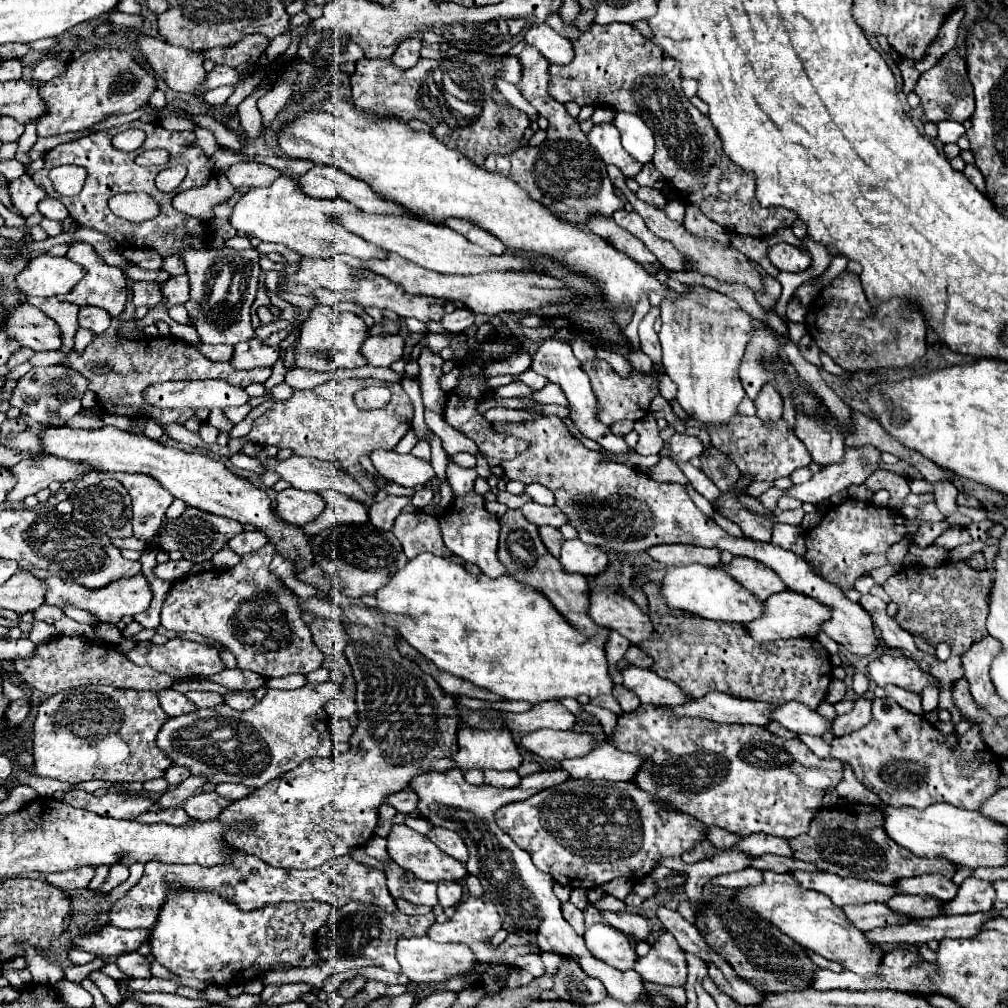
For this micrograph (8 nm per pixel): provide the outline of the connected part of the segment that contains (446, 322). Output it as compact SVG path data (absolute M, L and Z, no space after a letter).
M457 306L455 312L443 316L443 320L441 320L441 324L443 324L443 328L447 332L463 332L473 322L475 322L475 318L473 318L473 314L465 306Z

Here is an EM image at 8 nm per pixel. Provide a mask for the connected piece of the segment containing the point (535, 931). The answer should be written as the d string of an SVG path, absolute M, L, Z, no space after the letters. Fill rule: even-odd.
M453 768L447 772L417 774L417 776L413 776L413 780L409 782L407 788L415 790L419 794L417 810L433 826L443 826L443 828L449 828L459 834L463 832L461 838L465 840L469 854L471 854L471 858L467 860L467 870L469 870L469 874L475 874L481 880L481 886L485 890L489 890L493 902L497 902L497 910L503 918L505 930L509 930L509 926L513 926L513 930L523 934L525 940L537 942L537 946L541 946L543 952L553 950L553 952L573 956L579 962L579 966L583 968L583 972L591 978L601 980L603 986L607 988L607 994L619 1002L625 1002L625 1004L651 1002L651 996L643 984L641 974L637 974L635 970L621 972L621 970L609 966L607 962L595 958L587 950L585 940L579 934L575 934L571 930L569 922L565 922L565 918L561 916L561 902L553 894L555 880L549 874L541 872L531 862L531 856L525 850L521 850L495 824L495 812L501 806L505 806L509 802L523 801L545 788L565 782L567 778L569 778L569 774L565 774L565 770L545 770L545 772L525 776L521 780L521 786L517 786L513 790L505 790L505 788L493 788L487 784L471 786L465 782L463 772ZM523 900L533 904L533 910L525 910L521 904Z

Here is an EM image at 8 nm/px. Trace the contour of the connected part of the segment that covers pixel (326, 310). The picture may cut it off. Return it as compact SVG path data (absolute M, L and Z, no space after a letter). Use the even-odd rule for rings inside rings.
M333 306L313 308L309 318L301 324L299 342L293 352L295 366L319 372L335 372L339 368L363 366L365 360L361 358L361 344L365 340L365 330L365 322L353 312L337 312Z

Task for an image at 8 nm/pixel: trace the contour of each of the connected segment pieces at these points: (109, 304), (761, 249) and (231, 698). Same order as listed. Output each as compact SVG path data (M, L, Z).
M71 242L69 244L69 250L65 254L69 260L81 264L87 272L83 276L83 280L69 292L69 294L63 294L61 300L69 300L69 302L75 302L77 306L99 306L99 308L105 308L111 316L119 316L123 312L123 306L125 306L125 300L127 300L127 276L121 268L115 268L115 266L109 266L95 250L93 246L89 246L87 242Z
M733 234L731 236L731 246L737 248L739 252L743 252L749 260L757 262L759 266L763 266L763 270L771 276L779 276L779 270L773 268L773 264L767 258L767 242L763 238L753 238L753 236L741 236L741 234Z
M229 692L225 694L225 702L235 710L249 710L257 698L253 692Z

